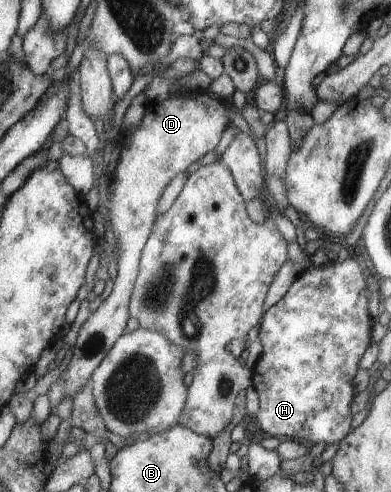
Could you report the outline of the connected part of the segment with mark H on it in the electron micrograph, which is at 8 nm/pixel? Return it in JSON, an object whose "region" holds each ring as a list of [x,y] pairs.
{"region":[[[353,255],[342,264],[329,262],[306,268],[299,272],[287,294],[264,312],[258,328],[263,351],[251,368],[251,380],[260,400],[256,419],[261,430],[270,436],[303,438],[311,444],[324,441],[328,445],[340,442],[352,429],[350,404],[357,392],[351,384],[359,361],[372,342],[371,315],[367,311],[369,292],[360,264]]]}

